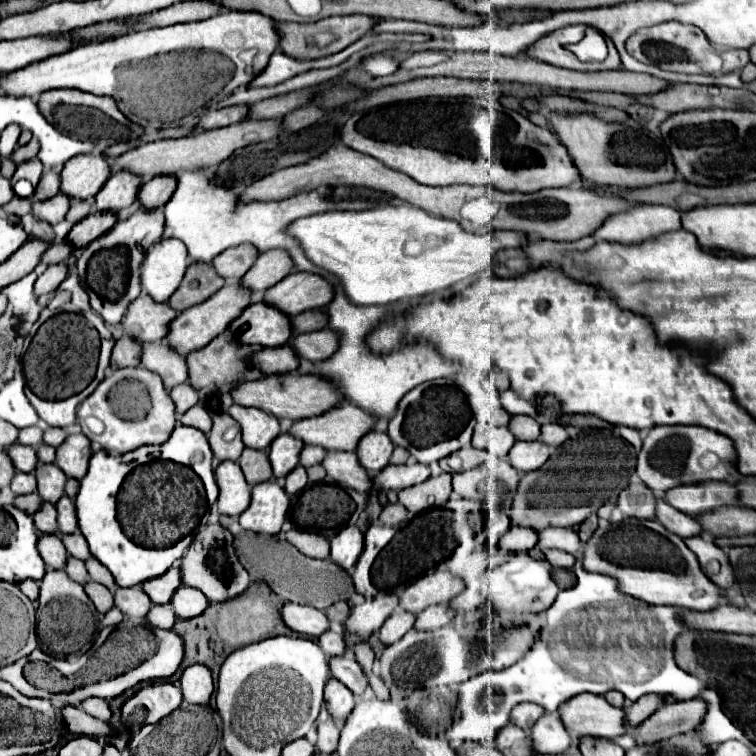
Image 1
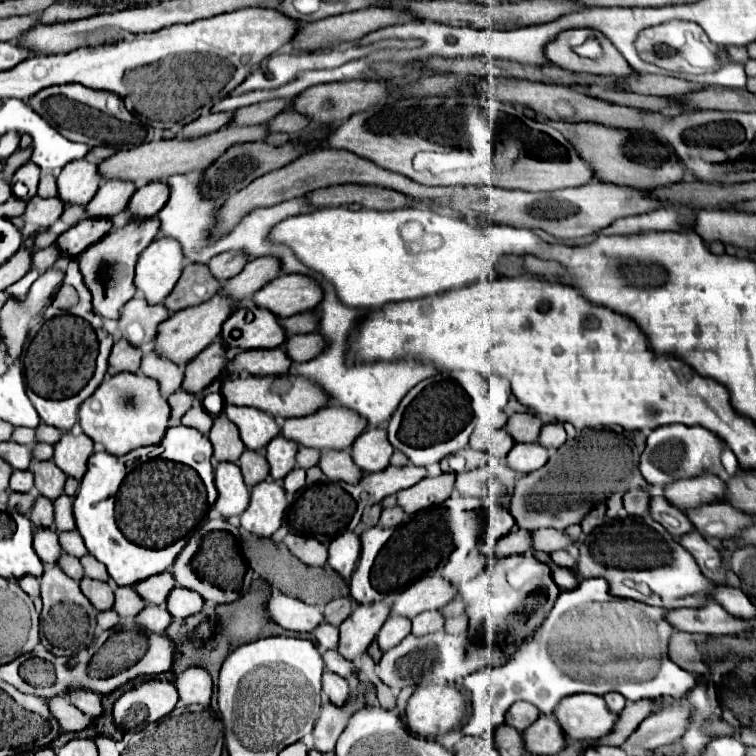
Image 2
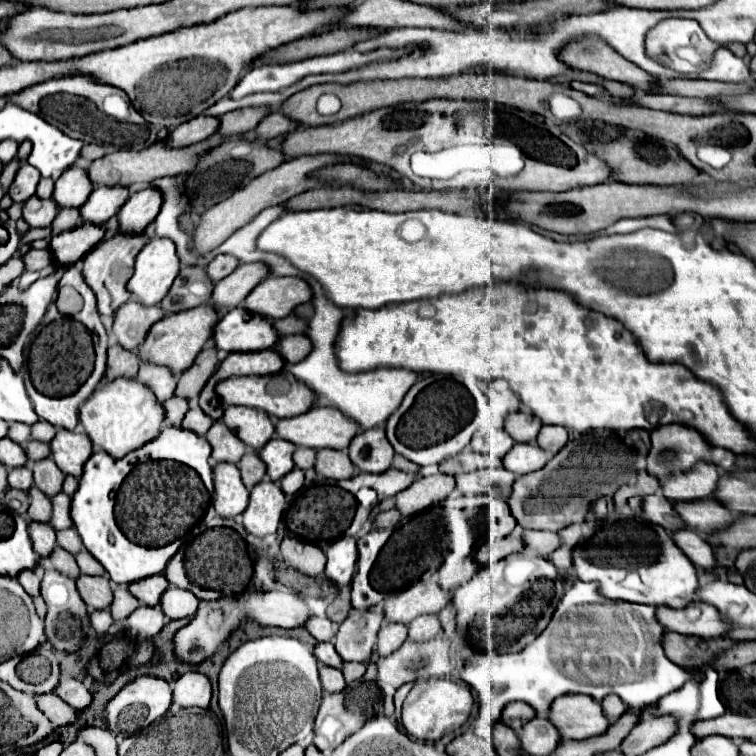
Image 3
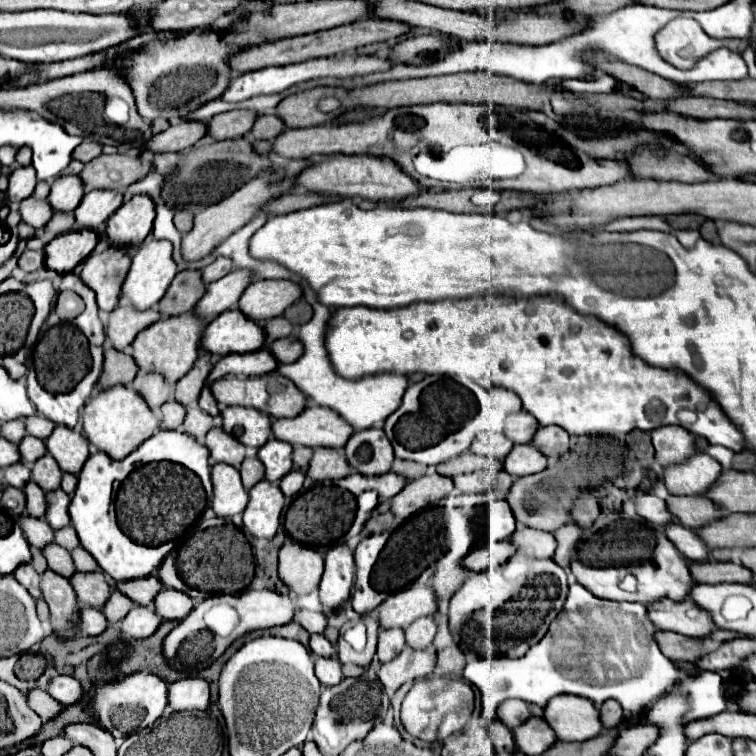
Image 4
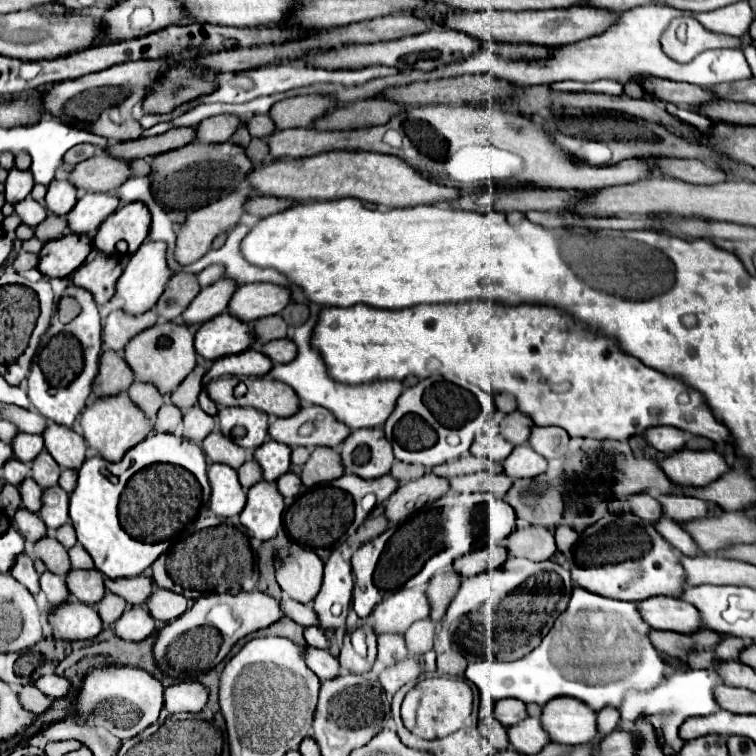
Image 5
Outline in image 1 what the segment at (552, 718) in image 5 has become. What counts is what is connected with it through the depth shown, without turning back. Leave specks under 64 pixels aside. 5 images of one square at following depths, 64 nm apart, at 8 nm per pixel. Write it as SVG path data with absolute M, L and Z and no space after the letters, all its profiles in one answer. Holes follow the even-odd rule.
M578 694L570 698L562 706L562 712L558 710L558 714L566 724L566 730L574 738L596 736L596 738L614 740L626 734L624 710L610 706L604 700L604 696Z

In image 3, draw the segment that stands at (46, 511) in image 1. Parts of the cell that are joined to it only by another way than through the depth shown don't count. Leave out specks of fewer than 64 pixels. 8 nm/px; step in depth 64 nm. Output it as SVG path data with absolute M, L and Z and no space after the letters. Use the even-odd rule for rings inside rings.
M30 488L28 492L30 496L30 508L28 508L28 516L36 522L48 522L50 520L50 510L52 510L52 504L50 504L50 498L42 496L42 492L38 492L38 488Z

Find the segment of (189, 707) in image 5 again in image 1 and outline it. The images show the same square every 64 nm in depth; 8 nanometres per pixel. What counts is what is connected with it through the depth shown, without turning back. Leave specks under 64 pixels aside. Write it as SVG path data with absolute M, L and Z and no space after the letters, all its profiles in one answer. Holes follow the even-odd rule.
M194 664L188 666L180 678L180 688L184 694L184 700L190 704L208 704L214 684L212 684L212 674L206 666Z

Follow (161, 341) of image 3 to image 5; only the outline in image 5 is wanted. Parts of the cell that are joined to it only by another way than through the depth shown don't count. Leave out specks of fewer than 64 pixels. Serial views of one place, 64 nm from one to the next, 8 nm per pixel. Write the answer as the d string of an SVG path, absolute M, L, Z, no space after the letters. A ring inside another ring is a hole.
M174 322L156 324L130 340L130 344L124 350L124 360L126 360L126 364L130 364L130 370L134 372L136 380L154 384L158 388L158 392L164 392L164 396L166 396L174 388L178 388L178 384L182 384L182 380L196 366L194 334L184 324L174 324Z

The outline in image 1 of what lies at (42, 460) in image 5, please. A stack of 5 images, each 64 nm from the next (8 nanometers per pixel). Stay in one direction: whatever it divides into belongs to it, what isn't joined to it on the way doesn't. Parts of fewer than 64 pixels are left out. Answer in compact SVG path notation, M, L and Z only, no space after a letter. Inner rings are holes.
M38 462L38 468L34 468L34 476L38 480L38 494L42 500L56 504L60 496L64 494L66 474L56 464L42 464Z

